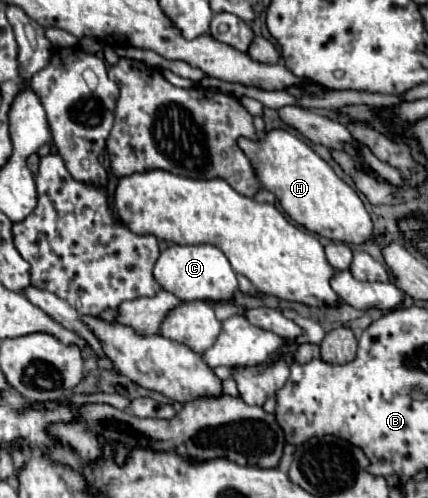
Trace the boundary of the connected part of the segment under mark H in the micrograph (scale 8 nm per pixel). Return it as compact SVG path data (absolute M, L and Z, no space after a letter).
M271 129L259 139L241 137L237 143L241 151L251 159L261 187L279 199L283 211L295 223L303 225L311 233L317 233L319 237L349 245L365 243L371 237L373 223L359 195L347 183L343 183L335 171L301 139L289 131Z

